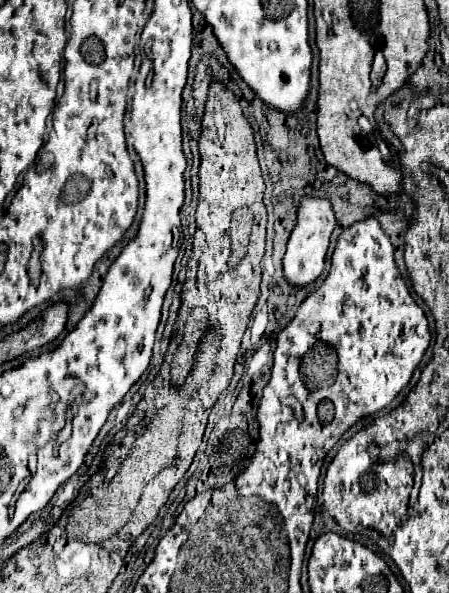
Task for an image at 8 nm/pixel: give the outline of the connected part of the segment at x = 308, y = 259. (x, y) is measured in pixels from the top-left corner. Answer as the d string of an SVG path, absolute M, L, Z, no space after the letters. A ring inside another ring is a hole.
M303 196L297 208L297 224L291 232L291 238L287 242L287 252L283 256L283 270L285 280L293 286L305 286L319 278L319 274L325 268L325 254L329 248L329 238L335 228L335 214L331 204L325 198L317 196Z

